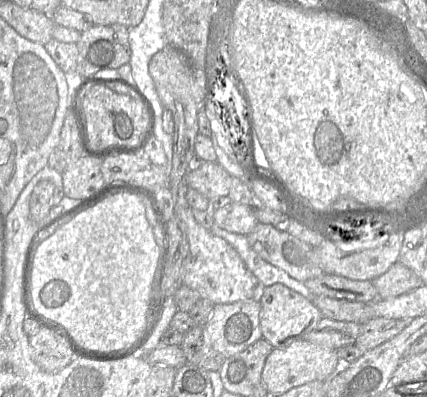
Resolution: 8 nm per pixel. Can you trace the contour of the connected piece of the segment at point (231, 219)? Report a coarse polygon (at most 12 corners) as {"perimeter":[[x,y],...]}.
{"perimeter":[[236,202],[213,211],[219,227],[243,235],[258,224],[252,209]]}

